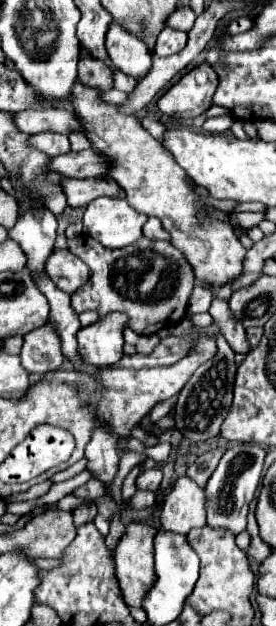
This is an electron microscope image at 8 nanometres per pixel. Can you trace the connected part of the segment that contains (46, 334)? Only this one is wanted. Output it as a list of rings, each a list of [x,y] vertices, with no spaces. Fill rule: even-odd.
[[[47,319],[45,325],[23,335],[23,339],[25,343],[21,349],[21,363],[31,375],[59,369],[59,365],[63,363],[61,339],[51,319]]]

